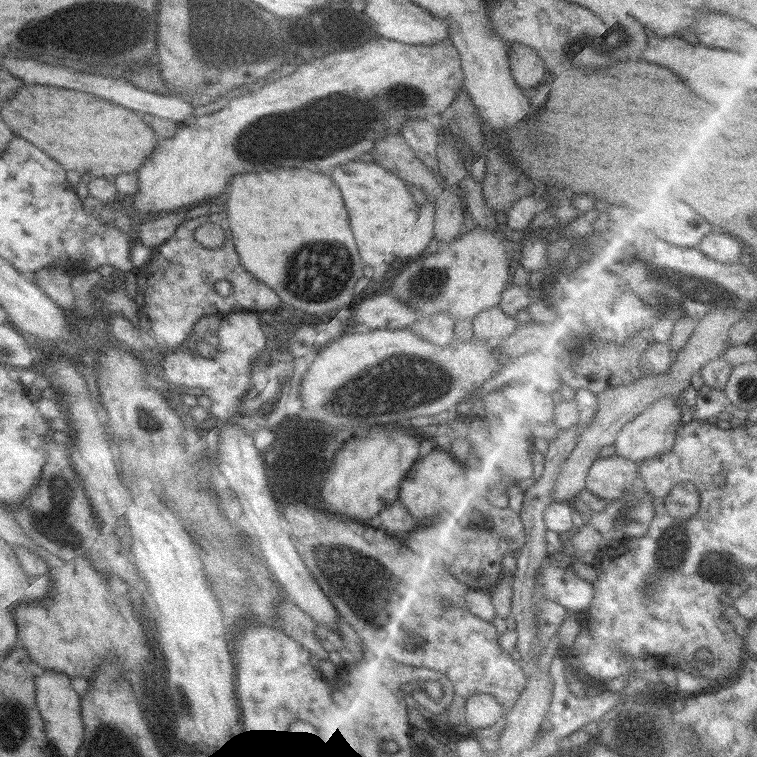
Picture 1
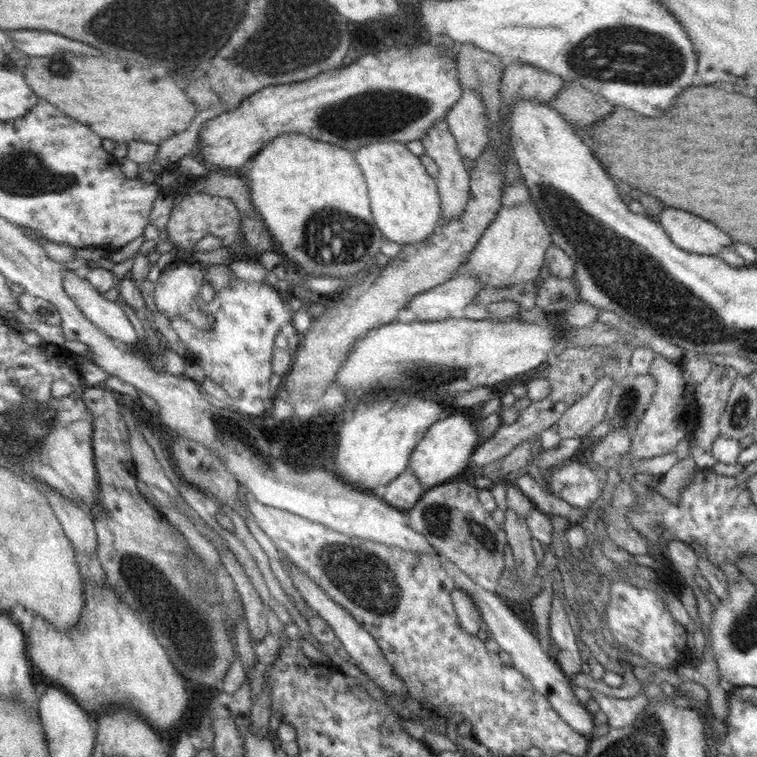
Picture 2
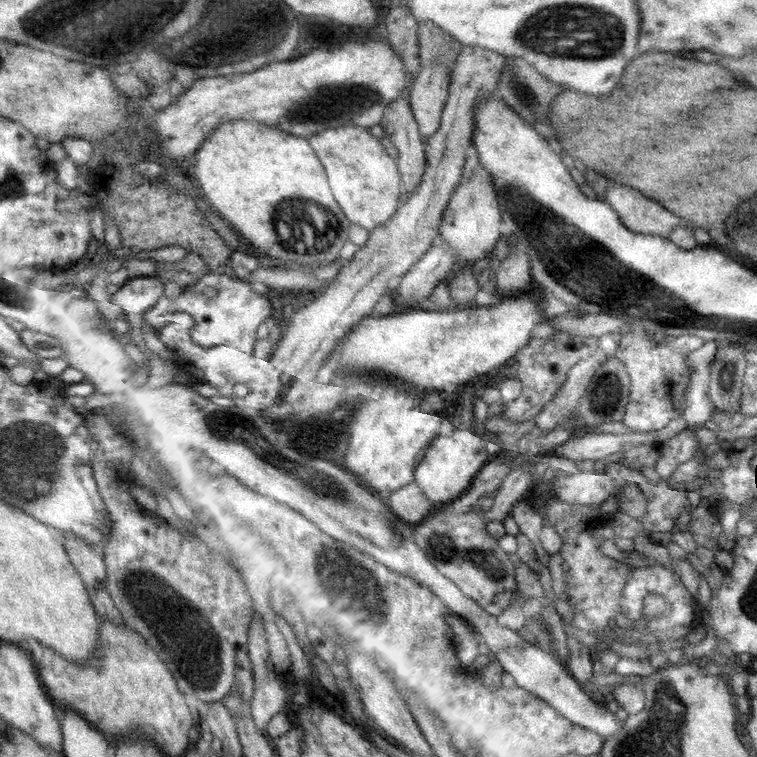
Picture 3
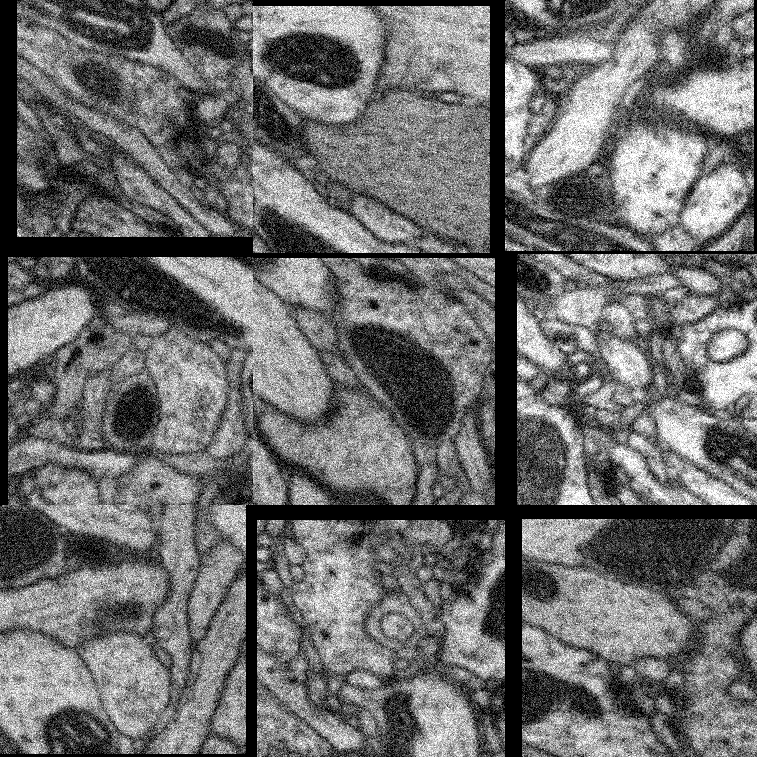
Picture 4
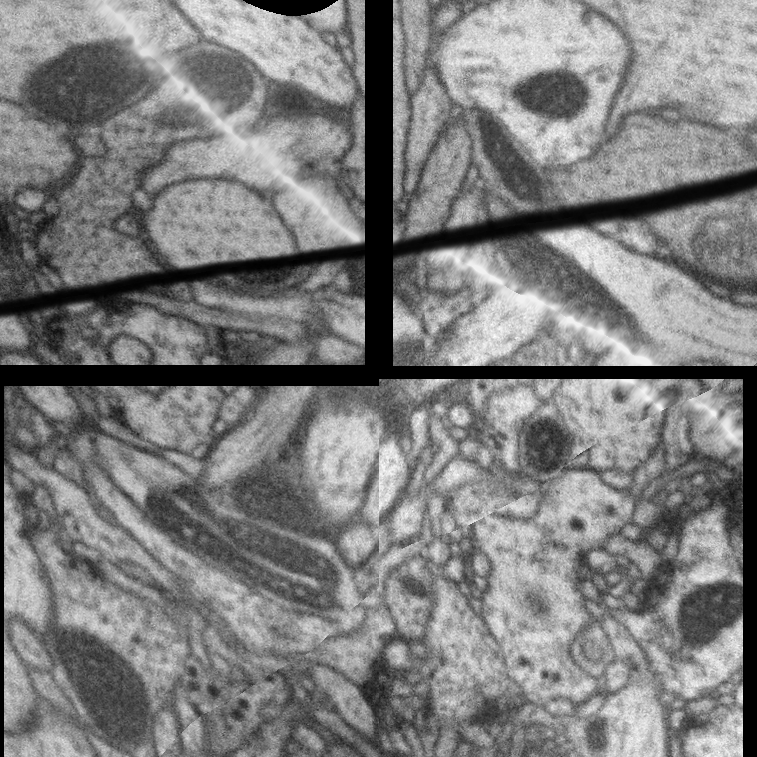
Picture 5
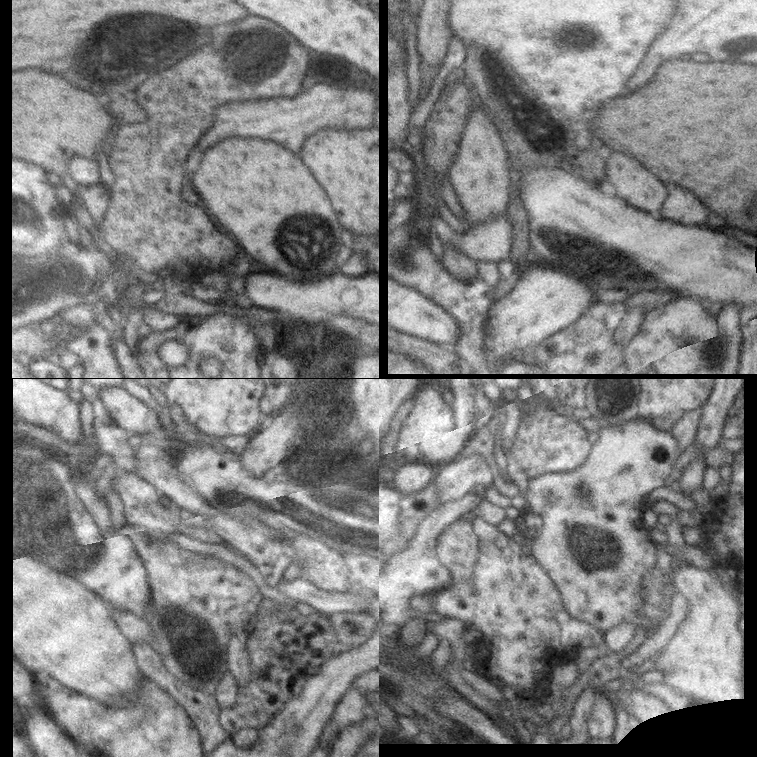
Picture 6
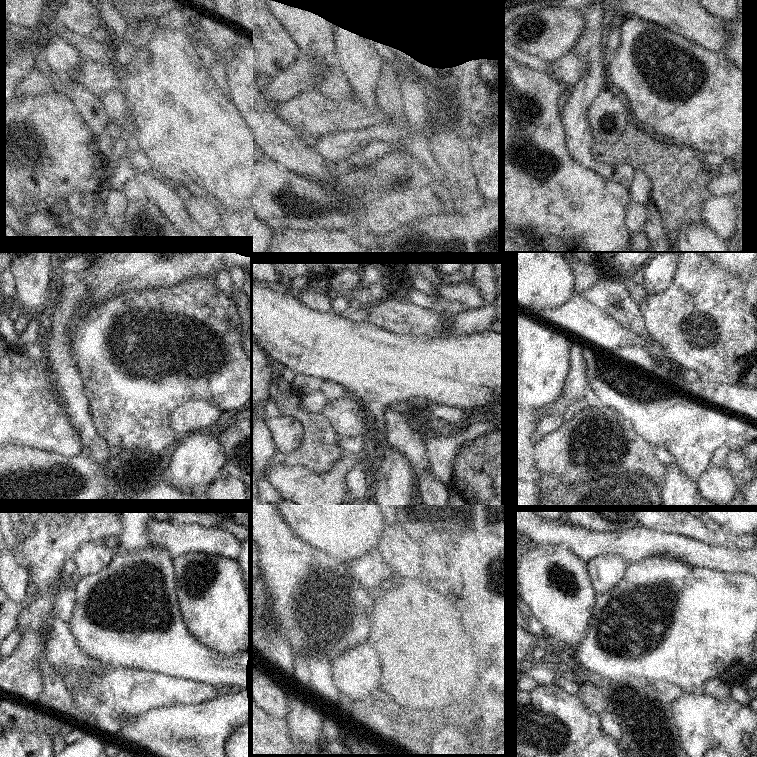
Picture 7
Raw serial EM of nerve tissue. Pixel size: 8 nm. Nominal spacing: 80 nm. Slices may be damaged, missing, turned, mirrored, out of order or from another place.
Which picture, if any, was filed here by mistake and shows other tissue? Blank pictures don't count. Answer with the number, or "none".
7

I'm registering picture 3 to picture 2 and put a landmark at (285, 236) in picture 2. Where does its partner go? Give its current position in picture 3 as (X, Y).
(255, 235)

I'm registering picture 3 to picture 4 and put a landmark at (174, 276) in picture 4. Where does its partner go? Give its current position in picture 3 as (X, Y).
(648, 274)

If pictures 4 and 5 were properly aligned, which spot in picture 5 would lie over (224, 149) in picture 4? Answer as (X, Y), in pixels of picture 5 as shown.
(424, 709)

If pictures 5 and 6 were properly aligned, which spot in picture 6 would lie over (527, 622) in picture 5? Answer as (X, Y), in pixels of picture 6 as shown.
(584, 564)

